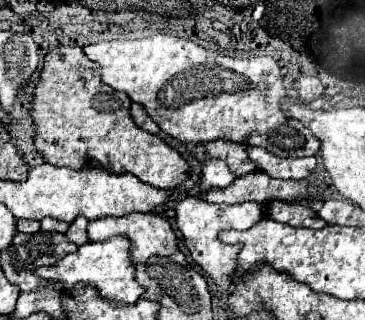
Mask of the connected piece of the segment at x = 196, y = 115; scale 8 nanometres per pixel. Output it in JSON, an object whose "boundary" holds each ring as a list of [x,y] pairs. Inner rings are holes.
{"boundary":[[[151,35],[137,41],[103,41],[85,45],[83,53],[89,61],[99,65],[99,77],[105,85],[125,91],[131,101],[141,103],[159,129],[181,143],[203,143],[215,141],[217,137],[229,137],[229,141],[247,141],[247,145],[263,147],[279,157],[307,157],[319,151],[319,141],[307,127],[285,117],[279,109],[279,101],[285,97],[285,87],[273,57],[233,59],[173,35]]]}

